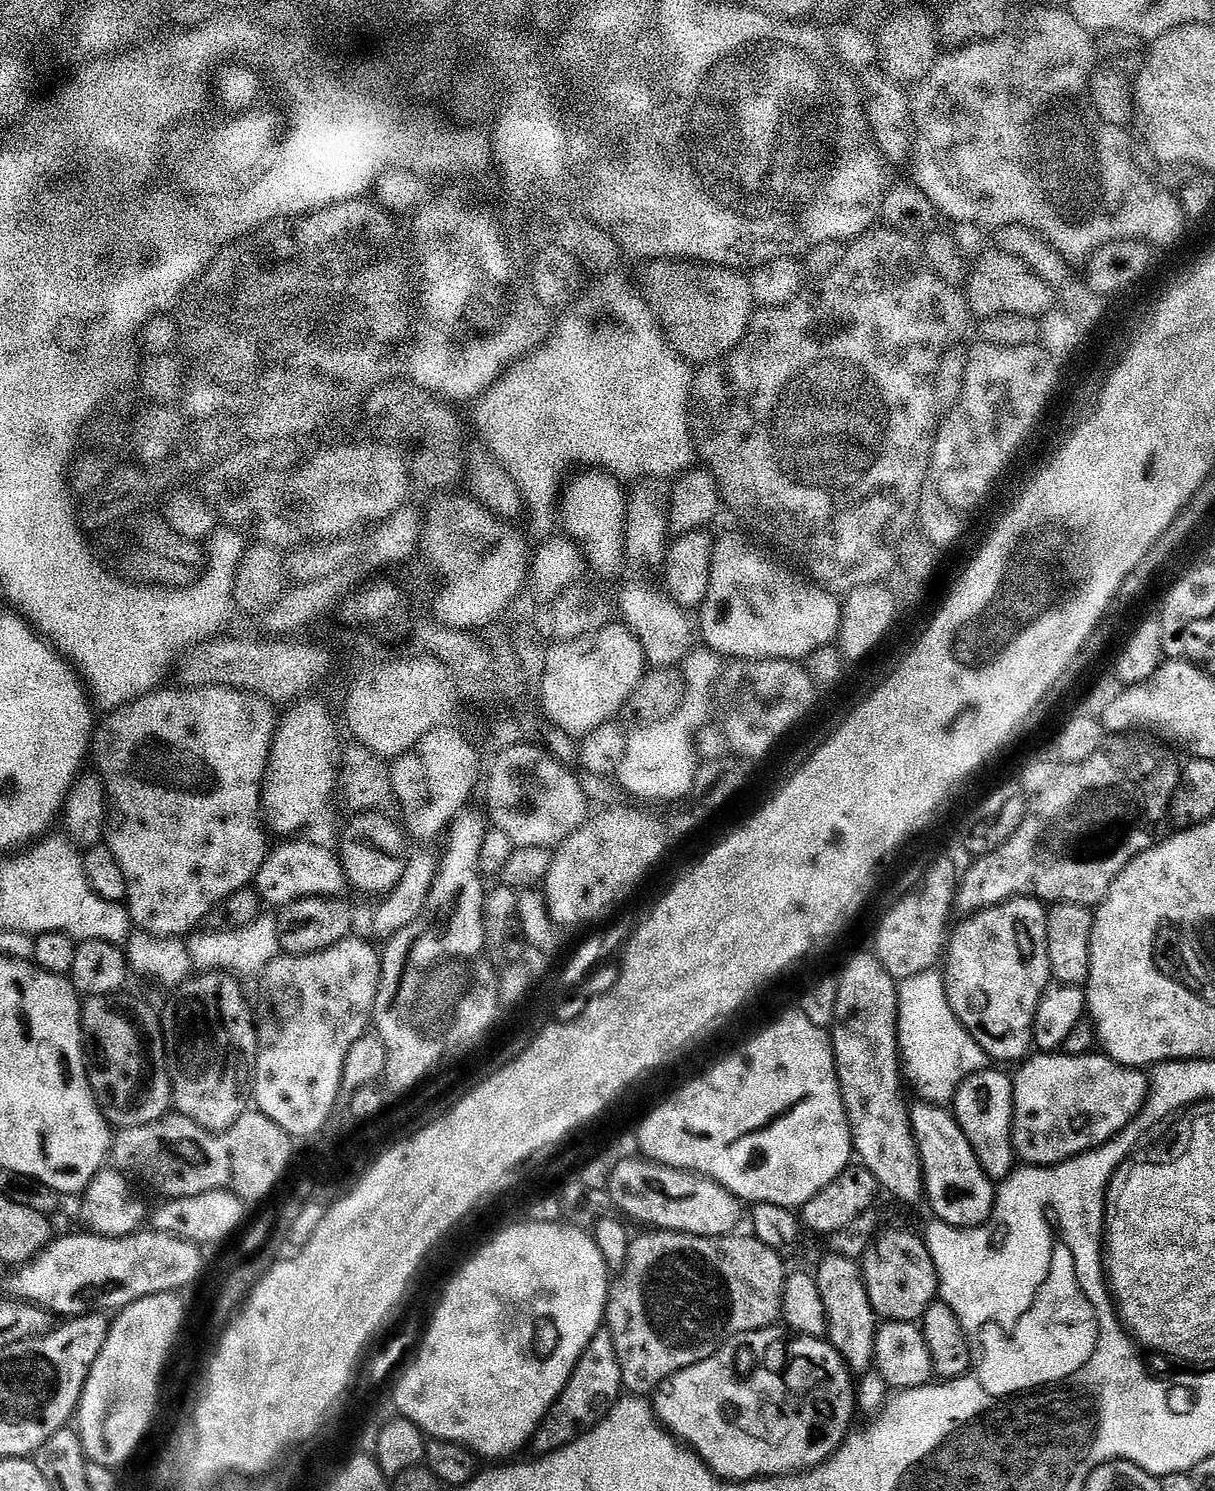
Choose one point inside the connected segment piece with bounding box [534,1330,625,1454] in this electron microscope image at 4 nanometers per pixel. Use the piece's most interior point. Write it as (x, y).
(596, 1384)

